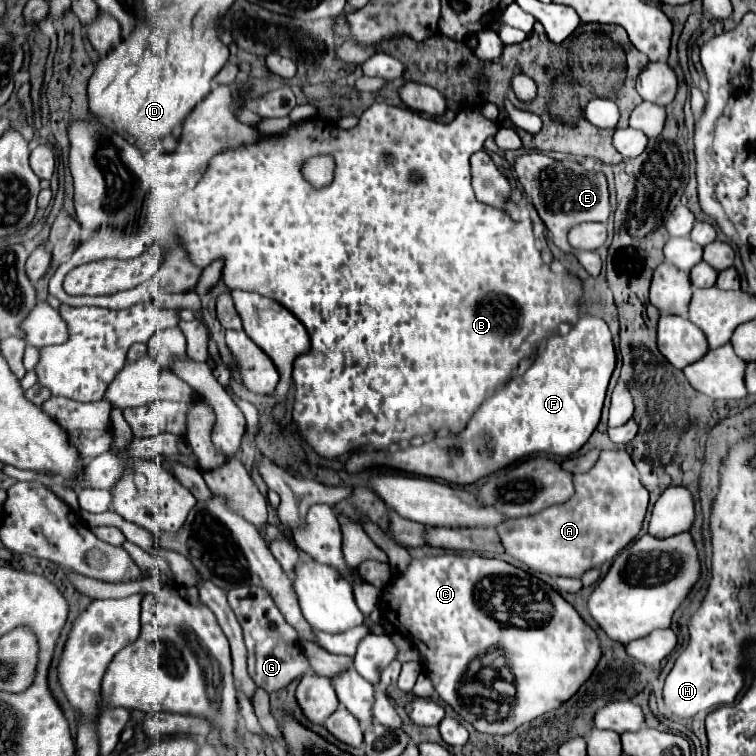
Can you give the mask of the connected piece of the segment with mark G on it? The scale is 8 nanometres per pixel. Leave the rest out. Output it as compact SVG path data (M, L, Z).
M238 586L228 592L228 604L234 610L238 624L244 632L244 644L248 648L248 674L256 686L266 692L274 692L290 684L294 678L310 670L308 660L302 654L298 632L292 628L278 606L274 604L270 592L260 586Z

